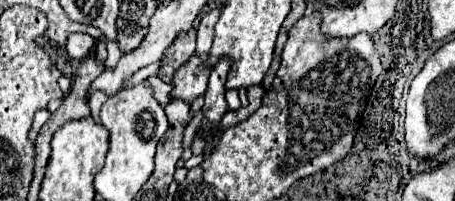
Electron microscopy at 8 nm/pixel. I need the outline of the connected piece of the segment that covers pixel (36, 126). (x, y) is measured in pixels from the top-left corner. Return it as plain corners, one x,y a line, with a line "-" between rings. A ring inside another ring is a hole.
47,108
41,109
36,112
34,116
32,128
29,132
29,138
32,142
35,142
42,125
45,124
45,122
47,122
50,116
51,115

